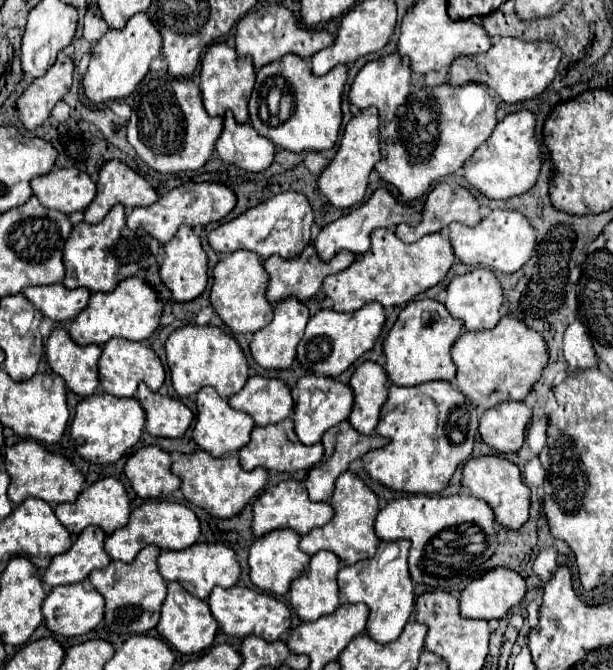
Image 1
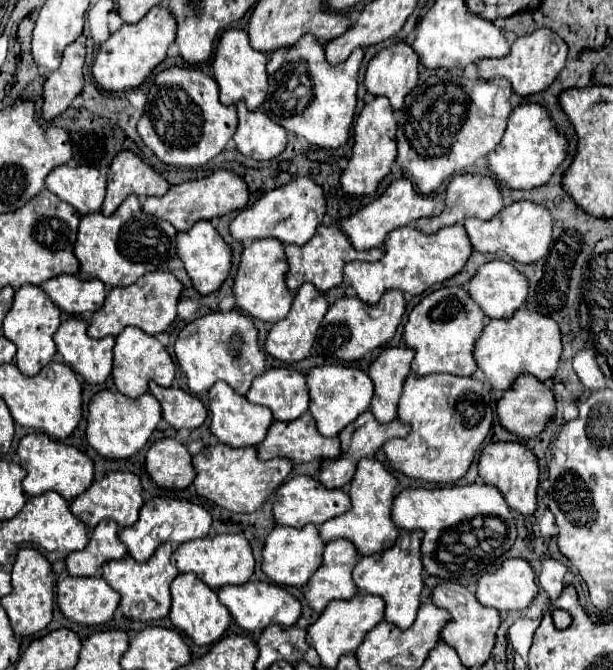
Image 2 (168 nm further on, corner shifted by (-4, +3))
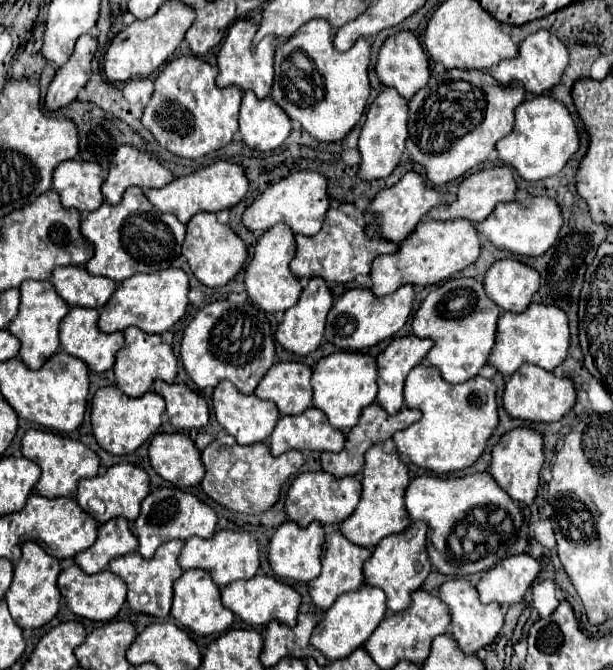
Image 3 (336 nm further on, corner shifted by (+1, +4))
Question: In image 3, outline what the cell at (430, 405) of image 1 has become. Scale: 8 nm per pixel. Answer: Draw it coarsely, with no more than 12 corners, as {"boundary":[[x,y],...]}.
{"boundary":[[415,366],[393,434],[435,474],[469,468],[499,422],[495,384]]}

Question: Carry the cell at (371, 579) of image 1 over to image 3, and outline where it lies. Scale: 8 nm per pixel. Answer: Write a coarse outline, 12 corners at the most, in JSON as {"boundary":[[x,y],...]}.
{"boundary":[[425,524],[381,540],[365,584],[403,612],[431,570]]}

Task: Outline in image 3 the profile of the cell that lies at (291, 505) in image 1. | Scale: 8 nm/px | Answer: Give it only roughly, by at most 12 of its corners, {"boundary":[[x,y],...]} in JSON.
{"boundary":[[299,474],[285,496],[289,520],[339,524],[359,502],[355,476]]}

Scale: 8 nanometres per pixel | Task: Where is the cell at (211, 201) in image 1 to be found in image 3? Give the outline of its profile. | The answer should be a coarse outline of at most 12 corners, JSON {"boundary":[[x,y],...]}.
{"boundary":[[215,162],[145,190],[157,210],[187,224],[197,212],[245,198],[241,166]]}

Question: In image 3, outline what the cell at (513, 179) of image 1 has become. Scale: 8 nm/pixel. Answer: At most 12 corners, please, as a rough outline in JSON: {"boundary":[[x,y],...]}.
{"boundary":[[551,96],[515,108],[501,162],[527,182],[555,176],[579,148],[569,110]]}

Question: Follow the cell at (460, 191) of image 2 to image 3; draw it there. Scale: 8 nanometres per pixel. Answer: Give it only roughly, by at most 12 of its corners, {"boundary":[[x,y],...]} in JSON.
{"boundary":[[507,166],[465,176],[457,200],[427,212],[431,220],[481,222],[515,198]]}

